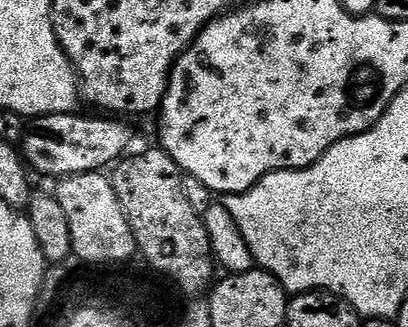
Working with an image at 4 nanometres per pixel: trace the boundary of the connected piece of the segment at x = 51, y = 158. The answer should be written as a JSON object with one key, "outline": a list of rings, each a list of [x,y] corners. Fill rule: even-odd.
{"outline":[[[80,114],[42,115],[31,120],[32,128],[29,129],[24,143],[22,142],[22,154],[25,164],[35,174],[37,171],[40,175],[49,175],[52,181],[59,181],[67,175],[87,171],[103,172],[111,168],[129,150],[127,147],[132,135],[124,124],[127,122],[116,117],[91,119],[88,115]]]}

